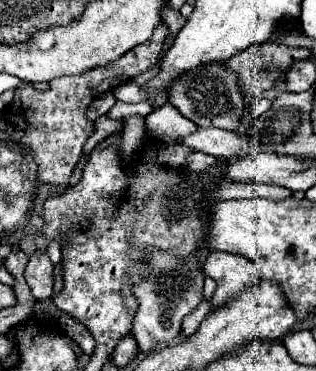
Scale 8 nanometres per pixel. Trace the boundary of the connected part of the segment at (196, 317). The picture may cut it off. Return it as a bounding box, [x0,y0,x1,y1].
[181,300,211,338]

